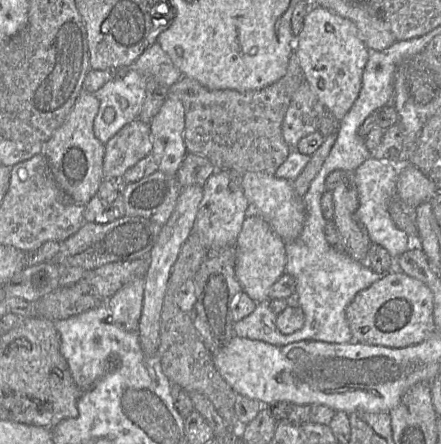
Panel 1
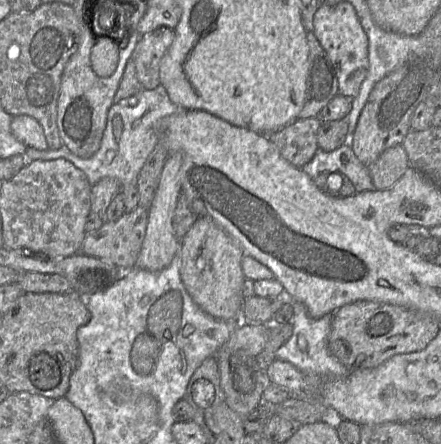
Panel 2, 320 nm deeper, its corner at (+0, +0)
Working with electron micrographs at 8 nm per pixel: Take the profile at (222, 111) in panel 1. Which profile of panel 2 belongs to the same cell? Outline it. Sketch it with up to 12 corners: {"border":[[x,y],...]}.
{"border":[[307,32],[306,98],[298,119],[316,117],[336,95],[336,70]]}

